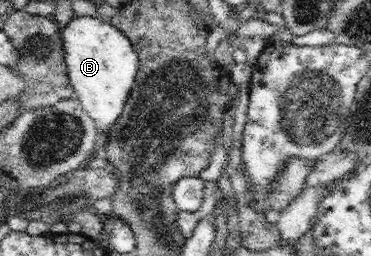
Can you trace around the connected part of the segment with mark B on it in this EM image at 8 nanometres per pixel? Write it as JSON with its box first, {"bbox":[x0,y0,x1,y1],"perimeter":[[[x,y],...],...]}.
{"bbox":[60,16,138,140],"perimeter":[[[74,16],[70,22],[60,26],[63,41],[63,56],[66,62],[69,83],[88,117],[96,124],[97,131],[108,140],[108,132],[114,127],[124,110],[128,94],[138,72],[138,53],[132,48],[128,37],[110,20],[94,16]]]}

